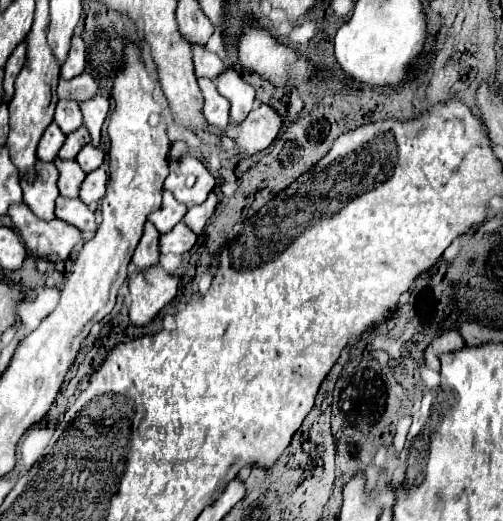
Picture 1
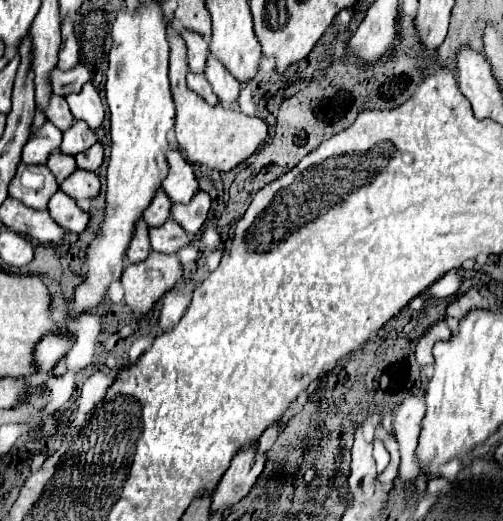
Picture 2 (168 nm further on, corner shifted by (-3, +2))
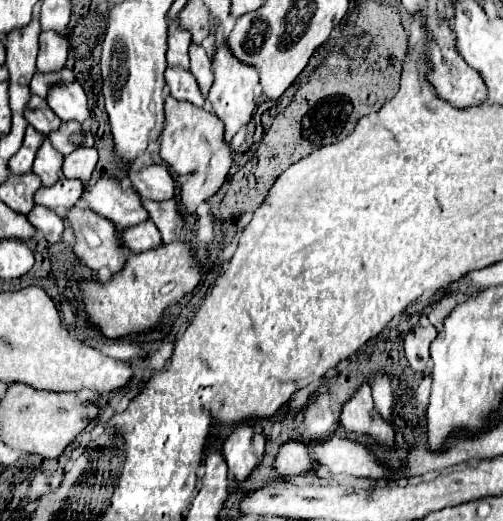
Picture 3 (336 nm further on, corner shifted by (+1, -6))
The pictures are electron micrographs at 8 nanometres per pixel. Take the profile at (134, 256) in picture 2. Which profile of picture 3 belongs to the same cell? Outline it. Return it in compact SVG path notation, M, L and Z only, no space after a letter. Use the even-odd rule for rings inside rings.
M71 208L67 214L67 222L73 224L73 228L75 228L75 236L77 236L75 254L79 258L83 258L89 268L99 270L103 266L109 266L111 272L123 270L123 266L127 262L127 250L121 244L121 230L115 224L111 224L111 220L99 216L93 210ZM81 226L87 226L97 232L97 236L101 238L101 244L97 248L91 248L85 242L83 234L79 230Z

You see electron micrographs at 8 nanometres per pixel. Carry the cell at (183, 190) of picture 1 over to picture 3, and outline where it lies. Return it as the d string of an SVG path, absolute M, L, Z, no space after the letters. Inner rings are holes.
M161 164L143 166L137 170L129 170L135 190L143 200L173 200L175 198L175 180L169 168Z

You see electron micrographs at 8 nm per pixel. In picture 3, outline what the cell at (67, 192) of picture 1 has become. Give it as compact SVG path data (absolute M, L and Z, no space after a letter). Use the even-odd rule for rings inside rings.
M45 140L45 144L41 144L35 164L33 164L33 172L37 176L41 176L43 186L53 186L63 172L63 156L59 152L55 152L55 148L51 148L51 142Z

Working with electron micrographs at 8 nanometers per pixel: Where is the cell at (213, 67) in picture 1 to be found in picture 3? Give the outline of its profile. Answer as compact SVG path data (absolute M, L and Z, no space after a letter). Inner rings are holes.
M171 22L169 24L169 50L167 50L169 66L189 70L189 46L191 46L191 34L187 30L181 30L177 22Z

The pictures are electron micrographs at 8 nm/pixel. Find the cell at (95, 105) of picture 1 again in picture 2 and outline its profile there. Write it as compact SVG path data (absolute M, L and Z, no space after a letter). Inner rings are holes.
M83 84L81 92L75 94L67 94L65 96L69 110L73 114L73 118L77 120L85 120L89 124L91 130L97 130L103 122L103 104L99 98L99 92L93 88L93 84Z

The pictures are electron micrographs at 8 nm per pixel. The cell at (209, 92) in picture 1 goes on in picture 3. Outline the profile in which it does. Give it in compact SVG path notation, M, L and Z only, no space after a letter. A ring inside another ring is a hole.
M167 68L165 82L169 84L171 96L175 96L177 100L189 100L195 106L203 106L205 98L201 94L199 86L195 84L195 76L191 72L179 70L179 68Z

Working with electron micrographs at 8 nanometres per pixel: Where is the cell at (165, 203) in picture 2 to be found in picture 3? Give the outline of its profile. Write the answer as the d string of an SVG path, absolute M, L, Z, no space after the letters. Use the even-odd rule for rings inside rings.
M99 178L93 184L85 186L83 198L89 202L89 208L109 218L119 228L133 228L149 220L149 212L143 206L141 196L133 186L125 188L113 178Z

